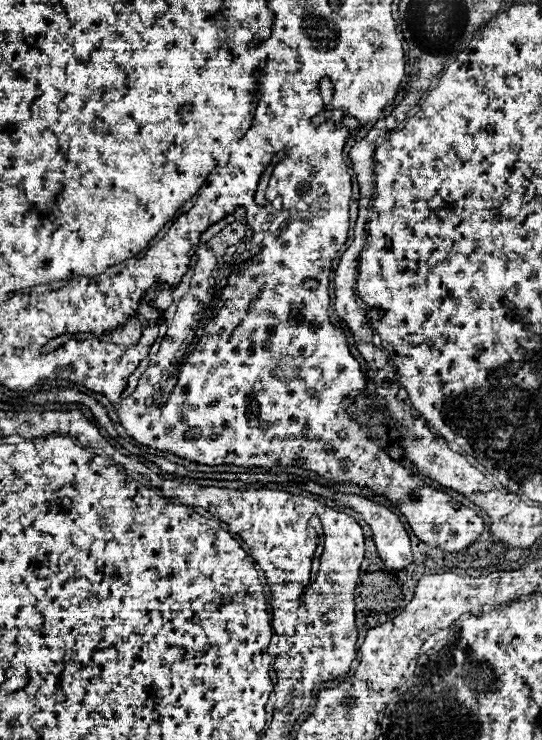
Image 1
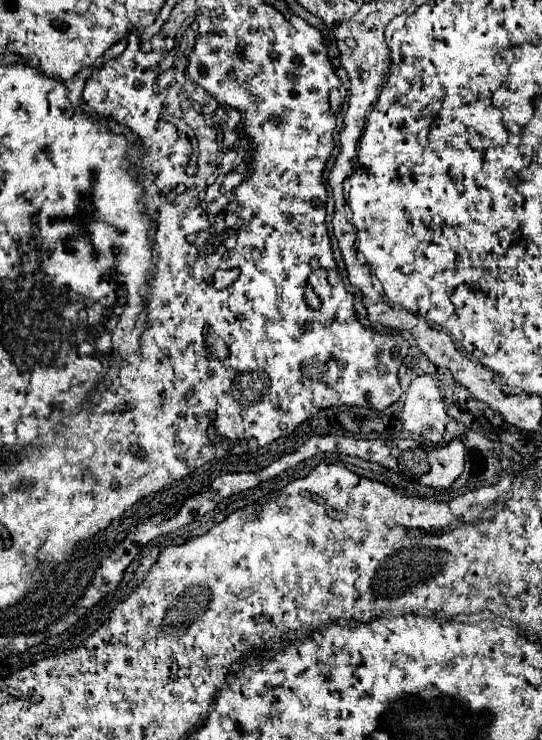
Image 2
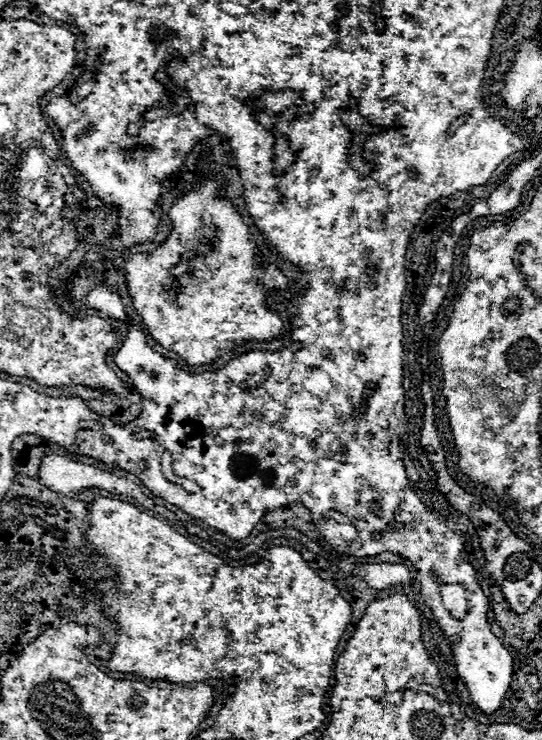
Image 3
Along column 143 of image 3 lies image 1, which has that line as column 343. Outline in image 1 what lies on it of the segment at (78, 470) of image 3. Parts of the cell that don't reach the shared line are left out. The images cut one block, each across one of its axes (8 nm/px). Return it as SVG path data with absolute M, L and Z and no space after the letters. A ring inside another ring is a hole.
M303 481L305 484L305 490L320 496L331 498L336 500L341 507L354 508L356 512L360 512L364 516L364 520L370 524L372 532L374 532L374 542L376 542L376 548L378 548L378 554L380 558L384 560L384 564L388 564L388 568L392 570L404 570L410 562L412 562L412 550L410 550L410 536L404 528L404 524L400 522L400 518L388 510L386 506L378 504L378 502L372 502L360 494L342 494L342 492L334 492L332 488L329 489L327 486L318 485L314 482Z

